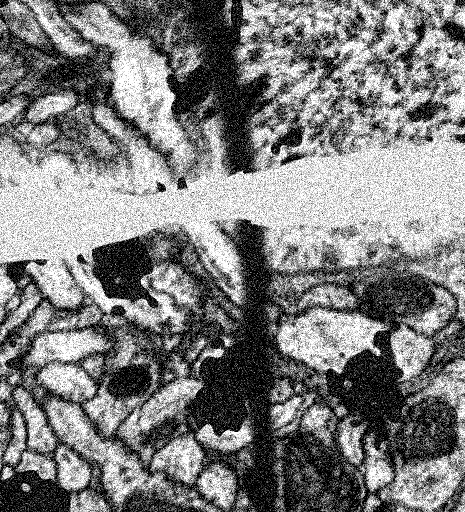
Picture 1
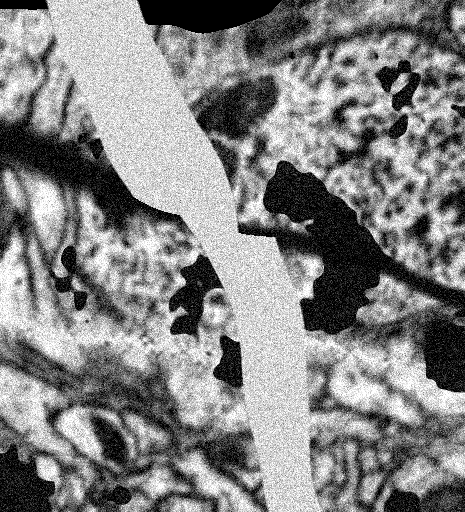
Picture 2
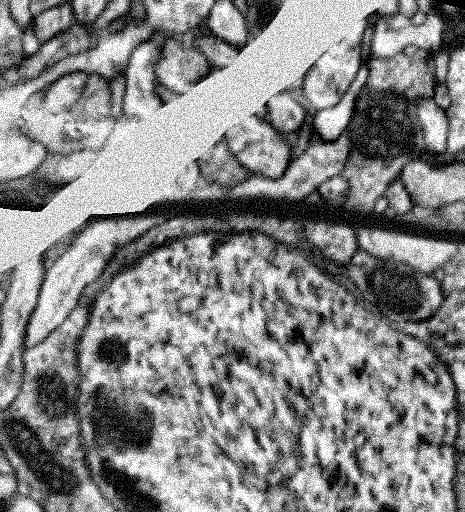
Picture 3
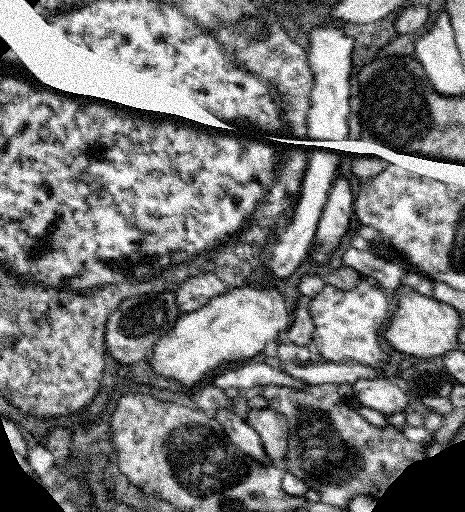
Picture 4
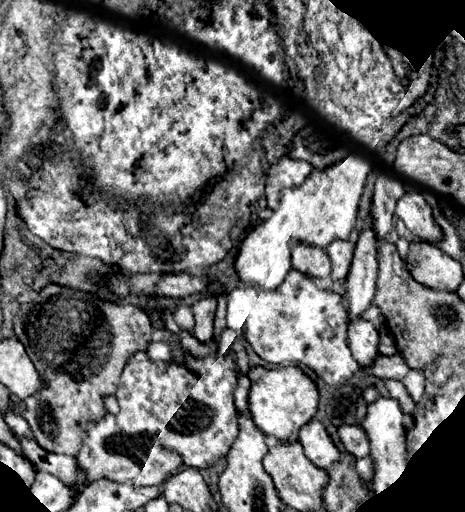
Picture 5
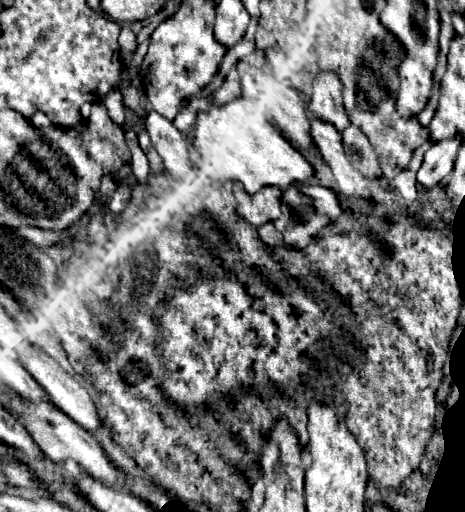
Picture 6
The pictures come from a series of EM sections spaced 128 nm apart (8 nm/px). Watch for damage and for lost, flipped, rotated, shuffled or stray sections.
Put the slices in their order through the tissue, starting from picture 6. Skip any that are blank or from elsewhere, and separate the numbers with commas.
6, 5, 4, 1, 3, 2

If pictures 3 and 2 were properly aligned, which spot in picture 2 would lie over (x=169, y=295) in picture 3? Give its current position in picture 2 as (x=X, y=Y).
(x=166, y=268)

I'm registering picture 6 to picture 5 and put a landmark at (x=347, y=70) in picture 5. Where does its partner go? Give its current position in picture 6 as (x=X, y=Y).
(x=427, y=284)

